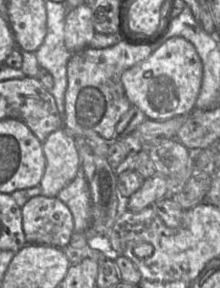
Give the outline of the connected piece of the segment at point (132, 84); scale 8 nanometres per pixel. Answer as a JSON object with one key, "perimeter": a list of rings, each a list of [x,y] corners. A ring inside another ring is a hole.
{"perimeter":[[[179,36],[163,42],[147,59],[126,70],[121,77],[131,105],[141,109],[146,118],[152,120],[187,115],[196,109],[202,79],[203,65],[194,45]]]}

